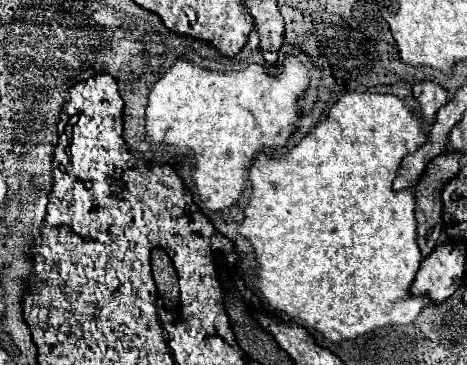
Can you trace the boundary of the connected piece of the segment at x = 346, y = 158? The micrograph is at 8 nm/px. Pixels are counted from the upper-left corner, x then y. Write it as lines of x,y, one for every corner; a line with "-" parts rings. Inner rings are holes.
349,92
341,96
337,104
329,110
329,116
313,130
309,132
301,142
297,142
293,148
287,152
275,156
269,152
259,152
257,160
251,166
249,178
251,178
251,200
245,208
245,220
239,226
239,232
249,238
249,242
255,246
255,254
259,258
259,278
255,280
255,286
265,294
267,302
271,304
273,310
287,312
293,318
303,320
309,328
321,332
327,340
331,342
341,342
341,340
353,340
355,336
361,336
365,332
371,332
381,326
393,326
393,324
409,324
413,322
419,312
425,308
429,302
427,294
413,296
411,294
411,284
415,280
415,274
421,266
421,250
417,244
417,220
415,220
415,196
413,188
405,188
395,192
393,190
393,180
399,174
401,162
405,154
417,150
421,144
427,142
429,136
429,126
417,116
413,116
411,108
395,94
373,94
373,92

